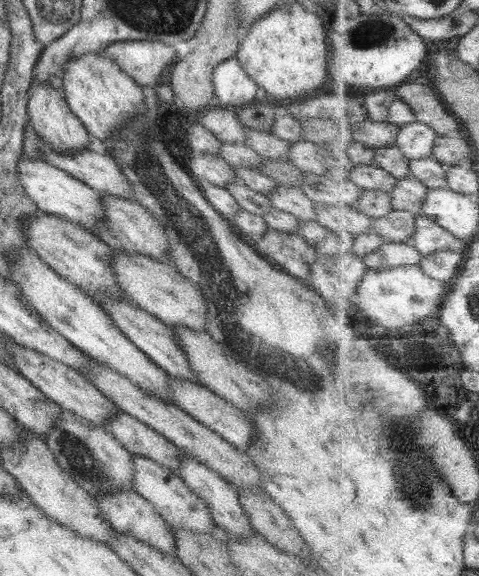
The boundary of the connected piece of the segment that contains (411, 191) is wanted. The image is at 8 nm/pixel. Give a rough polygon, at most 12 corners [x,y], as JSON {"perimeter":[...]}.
{"perimeter":[[414,176],[391,193],[395,210],[420,216],[430,189]]}

